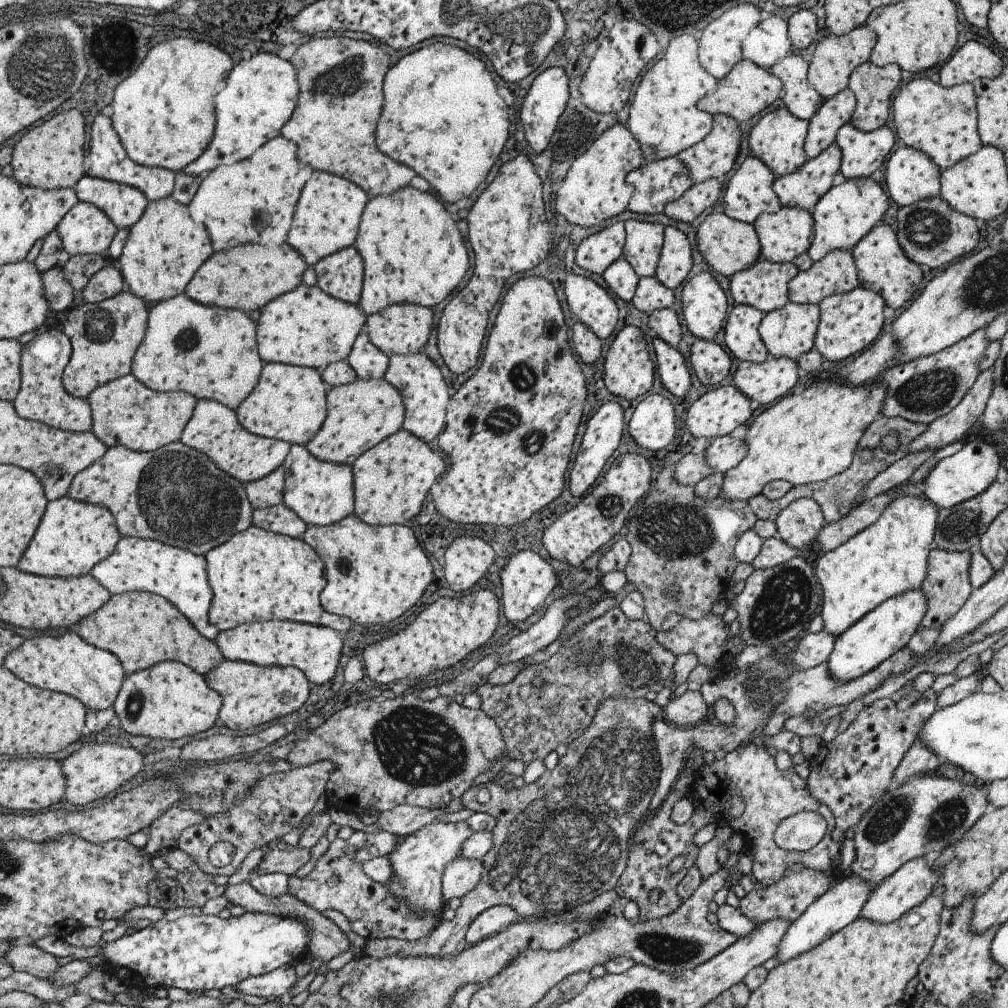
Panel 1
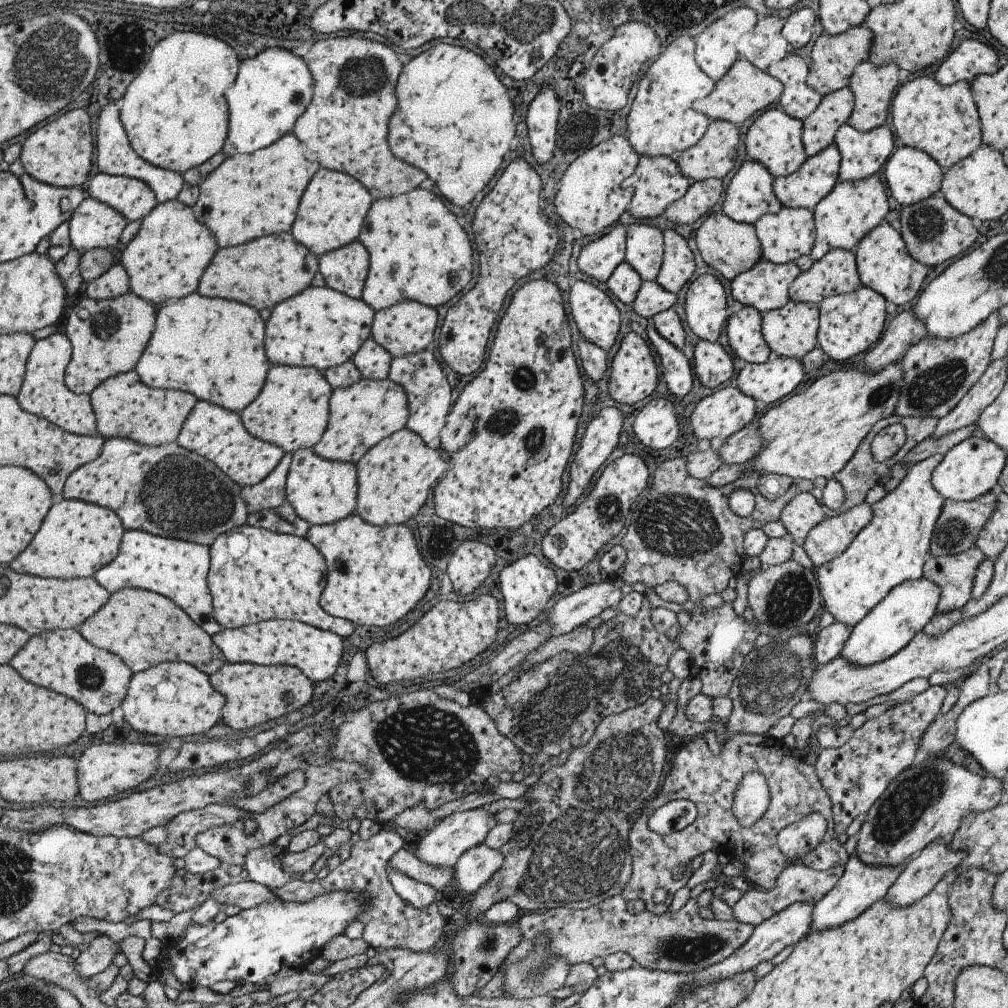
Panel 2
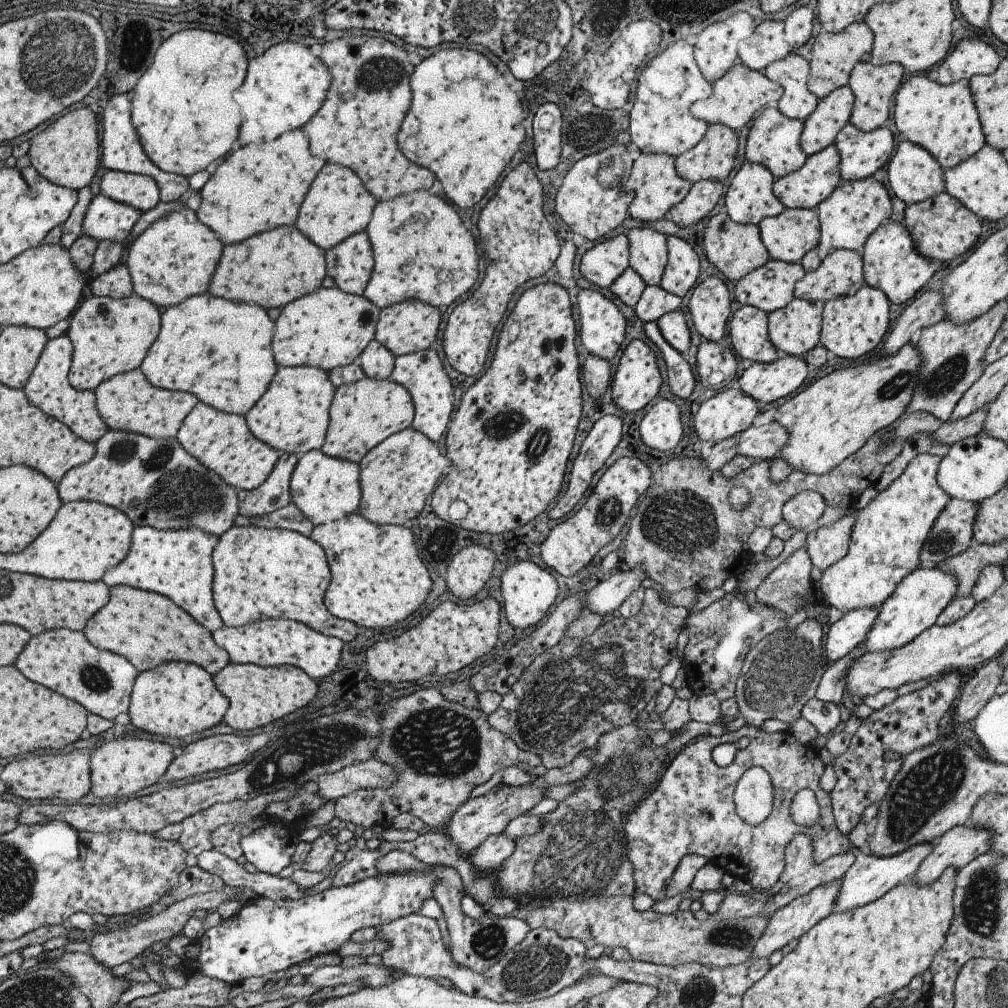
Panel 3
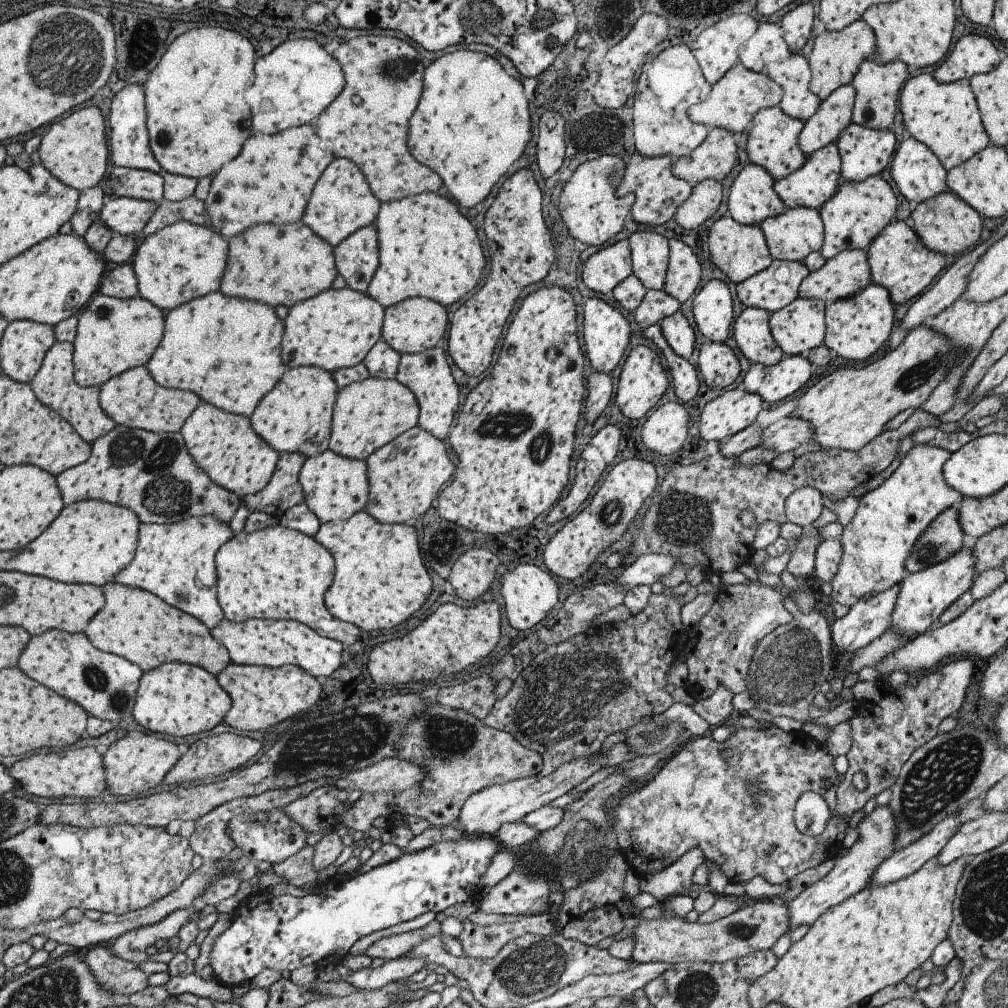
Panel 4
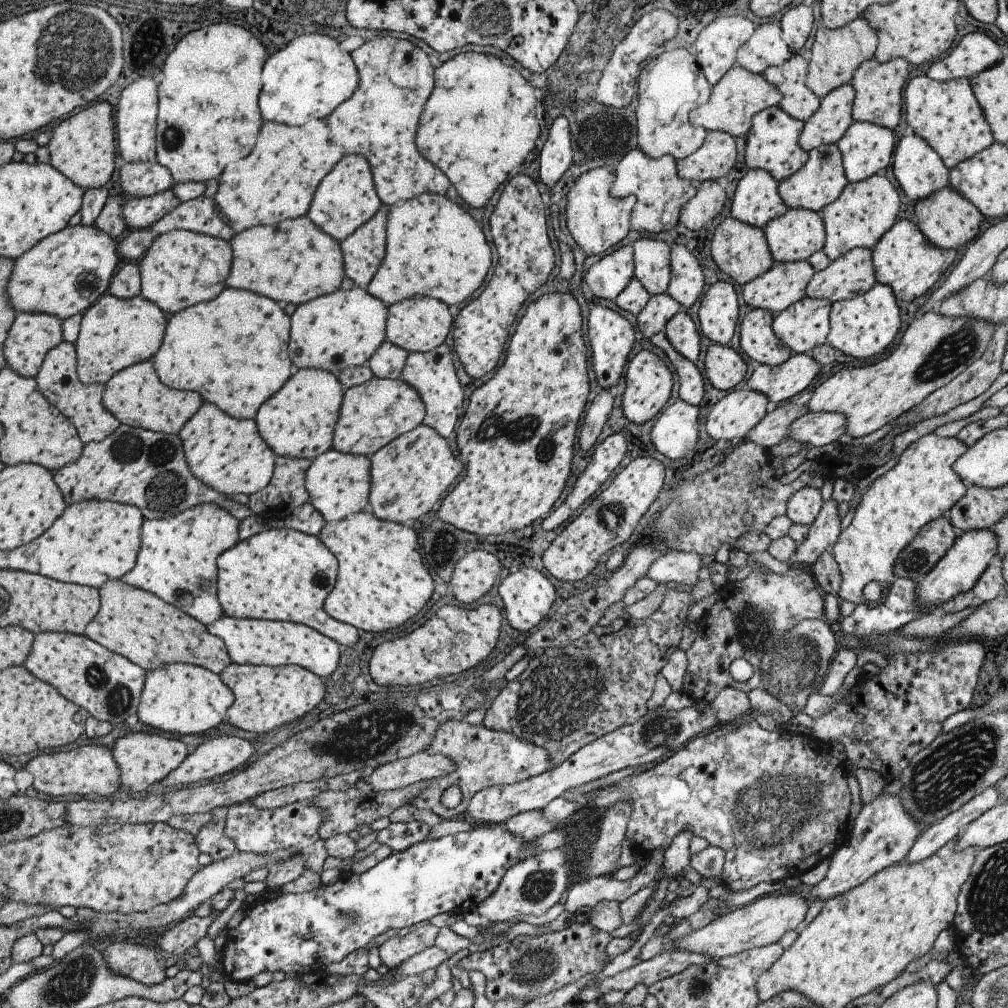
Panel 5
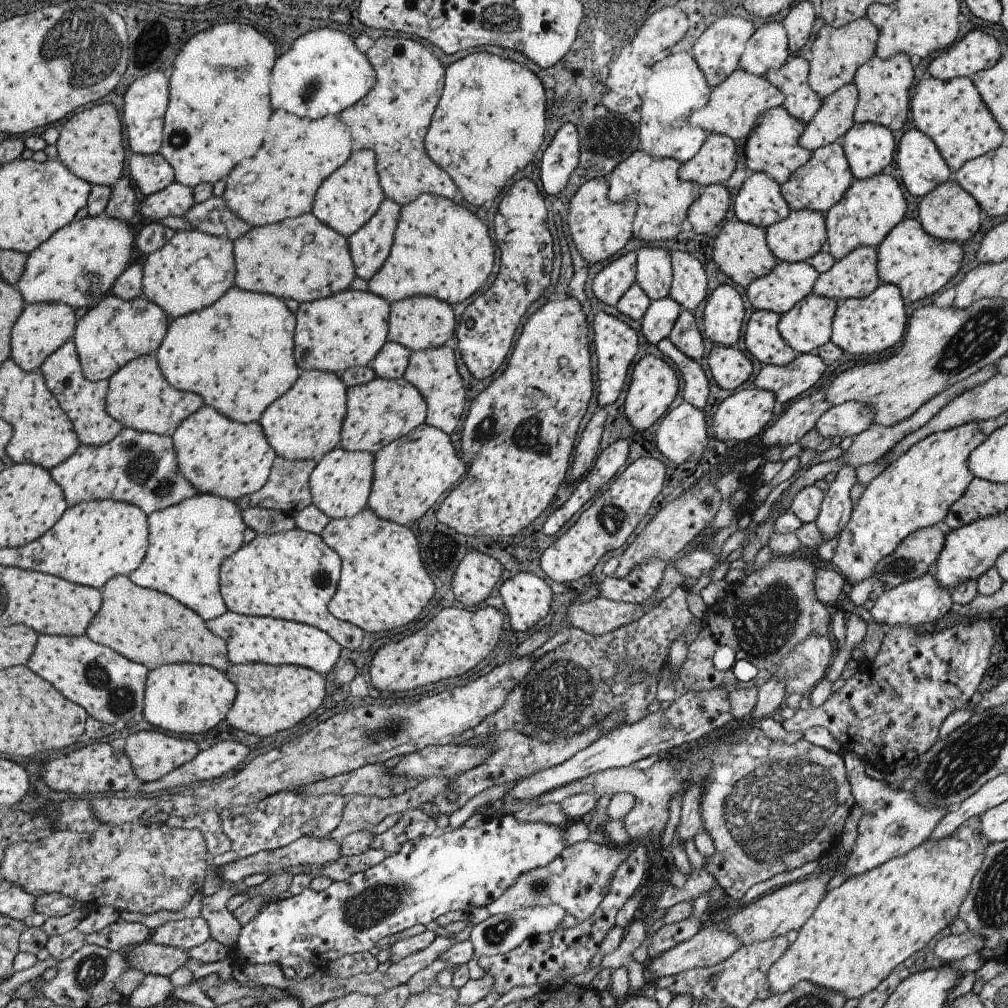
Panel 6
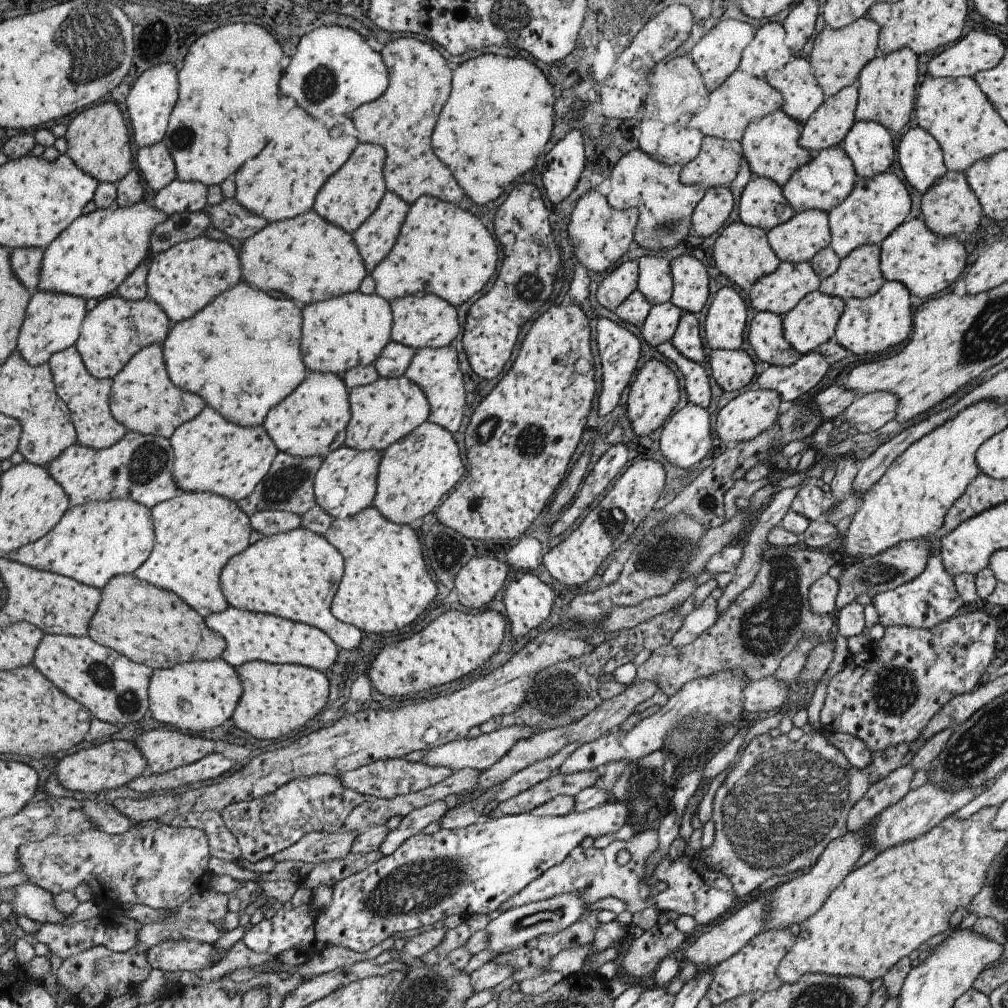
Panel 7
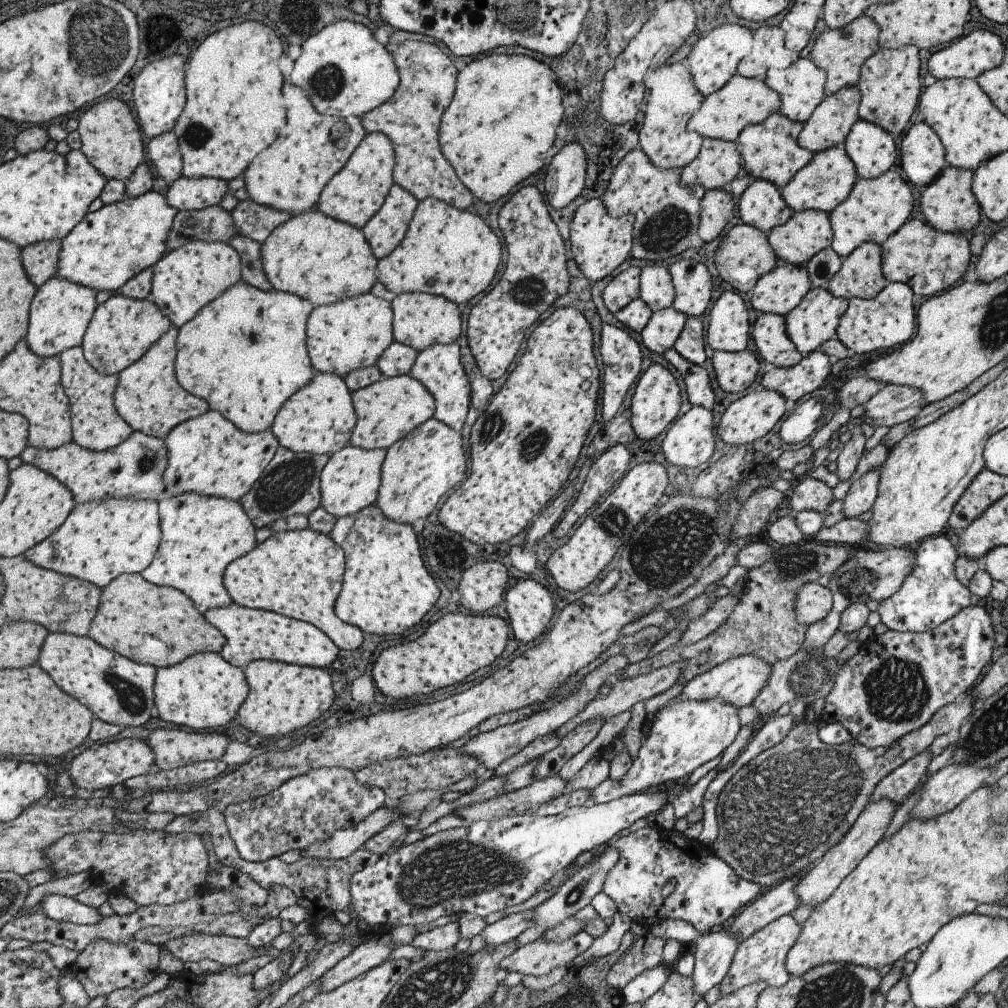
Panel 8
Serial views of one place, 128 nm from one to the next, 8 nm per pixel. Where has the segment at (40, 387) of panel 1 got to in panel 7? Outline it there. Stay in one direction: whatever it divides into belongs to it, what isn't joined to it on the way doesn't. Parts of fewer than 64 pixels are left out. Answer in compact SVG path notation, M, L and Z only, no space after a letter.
M75 345L54 353L48 362L59 397L68 405L72 424L77 432L77 443L93 449L107 449L116 444L127 432L110 410L110 393L113 379L93 377L81 359Z

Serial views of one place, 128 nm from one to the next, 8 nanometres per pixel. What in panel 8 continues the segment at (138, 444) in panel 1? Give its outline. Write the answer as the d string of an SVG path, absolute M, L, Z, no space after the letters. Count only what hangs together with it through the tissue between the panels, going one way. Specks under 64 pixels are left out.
M172 325L159 341L152 345L142 358L118 374L118 386L113 399L118 414L132 427L153 437L163 439L175 426L196 418L210 410L208 401L185 391L177 381L177 336L179 328Z

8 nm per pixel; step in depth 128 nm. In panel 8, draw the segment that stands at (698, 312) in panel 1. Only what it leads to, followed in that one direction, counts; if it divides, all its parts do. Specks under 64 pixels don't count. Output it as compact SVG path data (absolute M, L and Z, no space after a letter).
M729 287L712 307L706 342L714 351L743 351L748 348L750 333L748 308L740 294Z

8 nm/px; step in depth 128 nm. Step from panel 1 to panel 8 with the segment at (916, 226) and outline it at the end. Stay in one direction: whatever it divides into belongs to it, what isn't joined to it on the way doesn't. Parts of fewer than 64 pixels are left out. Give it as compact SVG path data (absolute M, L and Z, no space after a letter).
M946 167L928 186L920 189L925 222L940 232L969 234L980 222L981 208L972 192L973 171Z

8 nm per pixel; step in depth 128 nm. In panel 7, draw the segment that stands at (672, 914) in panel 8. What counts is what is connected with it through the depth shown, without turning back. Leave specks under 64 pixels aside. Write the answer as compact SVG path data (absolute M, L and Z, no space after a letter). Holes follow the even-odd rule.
M656 827L638 829L637 832L626 841L613 841L606 848L597 849L590 847L584 850L577 846L559 865L548 869L542 876L525 886L518 894L511 896L500 907L513 909L534 901L546 900L547 898L578 891L587 902L587 907L593 902L607 896L614 896L623 900L626 910L642 912L650 906L658 908L660 913L675 912L676 914L690 914L698 926L706 926L710 922L716 922L722 918L728 910L732 910L735 893L733 884L729 881L728 875L722 871L712 870L707 867L699 858L687 857L685 854L675 860L670 860L666 853L662 861L655 866L650 876L644 876L646 860L652 852L658 848L658 831ZM620 850L626 850L629 854L628 863L624 865L616 862L616 854ZM658 882L667 882L668 888L656 894L652 893L652 886Z

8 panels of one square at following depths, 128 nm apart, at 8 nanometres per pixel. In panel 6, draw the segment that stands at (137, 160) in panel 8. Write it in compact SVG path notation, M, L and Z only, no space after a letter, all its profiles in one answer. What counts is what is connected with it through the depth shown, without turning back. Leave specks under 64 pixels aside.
M112 103L97 104L90 108L86 107L82 112L74 114L65 124L56 146L58 158L81 179L86 180L92 186L104 185L113 187L124 172L124 160L126 160L126 150L124 150L124 138L122 138L122 120Z

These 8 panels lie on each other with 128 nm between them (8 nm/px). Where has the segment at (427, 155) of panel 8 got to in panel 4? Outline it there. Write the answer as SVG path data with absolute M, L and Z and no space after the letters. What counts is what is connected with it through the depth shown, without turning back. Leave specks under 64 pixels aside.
M365 35L345 40L333 53L345 74L344 90L314 122L320 144L335 158L346 157L356 163L365 174L371 191L382 203L413 197L420 193L436 193L442 188L440 176L419 163L406 144L408 124L415 113L422 94L425 66L420 52L408 42L394 36Z

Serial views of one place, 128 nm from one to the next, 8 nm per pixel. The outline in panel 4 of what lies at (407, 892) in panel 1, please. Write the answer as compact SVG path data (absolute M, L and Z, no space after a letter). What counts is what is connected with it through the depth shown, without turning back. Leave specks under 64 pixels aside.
M610 749L605 751L600 750L591 757L572 759L570 762L561 764L554 772L548 774L548 776L536 775L510 781L506 784L490 785L483 788L481 791L472 794L464 802L456 825L466 836L494 836L504 823L513 823L522 820L532 811L544 805L549 805L552 800L556 800L556 798L563 794L570 793L572 788L584 782L586 778L590 778L597 770L608 767L606 758L608 758L609 751Z

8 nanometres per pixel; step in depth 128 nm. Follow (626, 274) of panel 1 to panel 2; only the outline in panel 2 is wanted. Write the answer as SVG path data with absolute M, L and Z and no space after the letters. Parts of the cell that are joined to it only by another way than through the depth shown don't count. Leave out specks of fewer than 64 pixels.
M621 262L612 276L606 281L606 286L618 300L626 304L634 302L643 284L641 276L632 268L629 262Z

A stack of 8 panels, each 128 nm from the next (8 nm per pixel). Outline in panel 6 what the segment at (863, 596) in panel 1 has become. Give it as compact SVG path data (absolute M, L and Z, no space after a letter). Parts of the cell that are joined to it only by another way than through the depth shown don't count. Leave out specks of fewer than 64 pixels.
M976 421L931 434L914 444L912 448L891 462L883 472L870 481L858 499L859 505L853 509L849 521L841 530L836 553L830 561L842 570L848 588L873 576L875 566L886 556L892 554L909 534L920 528L933 527L940 520L946 518L951 506L964 494L974 480L975 474L967 465L967 460L970 453L980 446L987 436Z

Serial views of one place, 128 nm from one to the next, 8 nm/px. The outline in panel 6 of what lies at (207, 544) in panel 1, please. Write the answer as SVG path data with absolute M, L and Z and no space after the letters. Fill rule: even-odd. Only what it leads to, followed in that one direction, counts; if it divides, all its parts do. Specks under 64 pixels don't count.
M123 427L108 444L99 447L81 444L71 457L58 466L52 467L49 471L52 478L62 487L69 507L76 506L81 502L110 499L132 503L149 515L155 510L177 505L198 493L194 486L181 475L176 457L172 437L156 433L143 433ZM250 507L241 511L241 514L246 526L252 528L257 535L273 535L296 527L294 515L289 516L282 511Z

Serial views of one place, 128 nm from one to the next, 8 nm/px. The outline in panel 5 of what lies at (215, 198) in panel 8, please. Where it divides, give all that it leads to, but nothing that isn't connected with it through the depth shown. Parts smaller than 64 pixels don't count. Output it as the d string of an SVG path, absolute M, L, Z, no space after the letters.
M172 188L149 197L126 197L123 215L127 226L148 229L180 203Z

